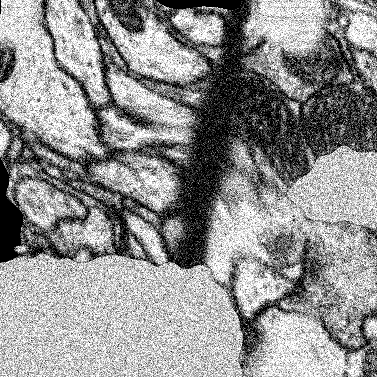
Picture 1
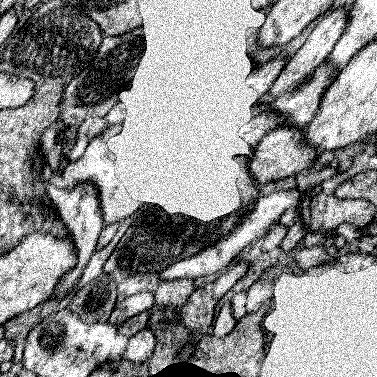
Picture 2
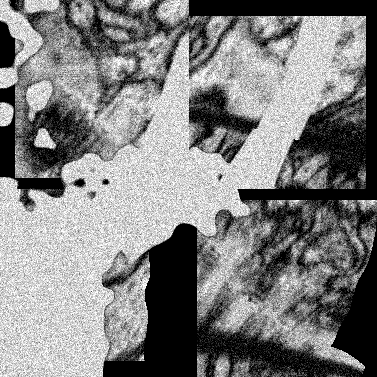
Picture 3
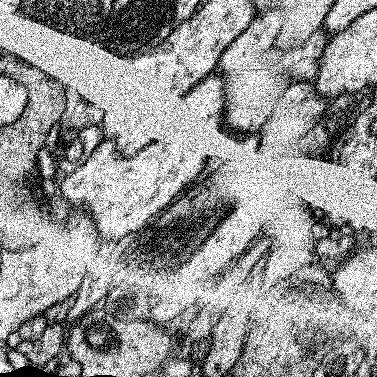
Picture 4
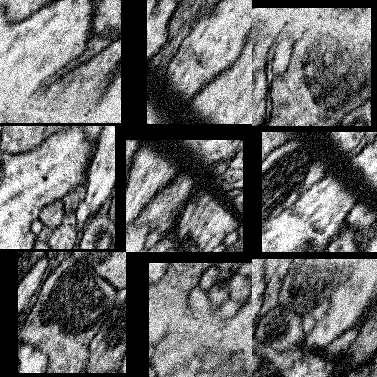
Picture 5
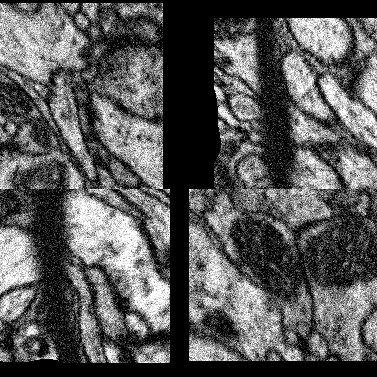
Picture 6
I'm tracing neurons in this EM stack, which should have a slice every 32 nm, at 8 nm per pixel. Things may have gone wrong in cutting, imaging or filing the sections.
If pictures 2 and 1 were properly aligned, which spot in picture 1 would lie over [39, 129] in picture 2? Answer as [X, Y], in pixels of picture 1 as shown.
[310, 228]

